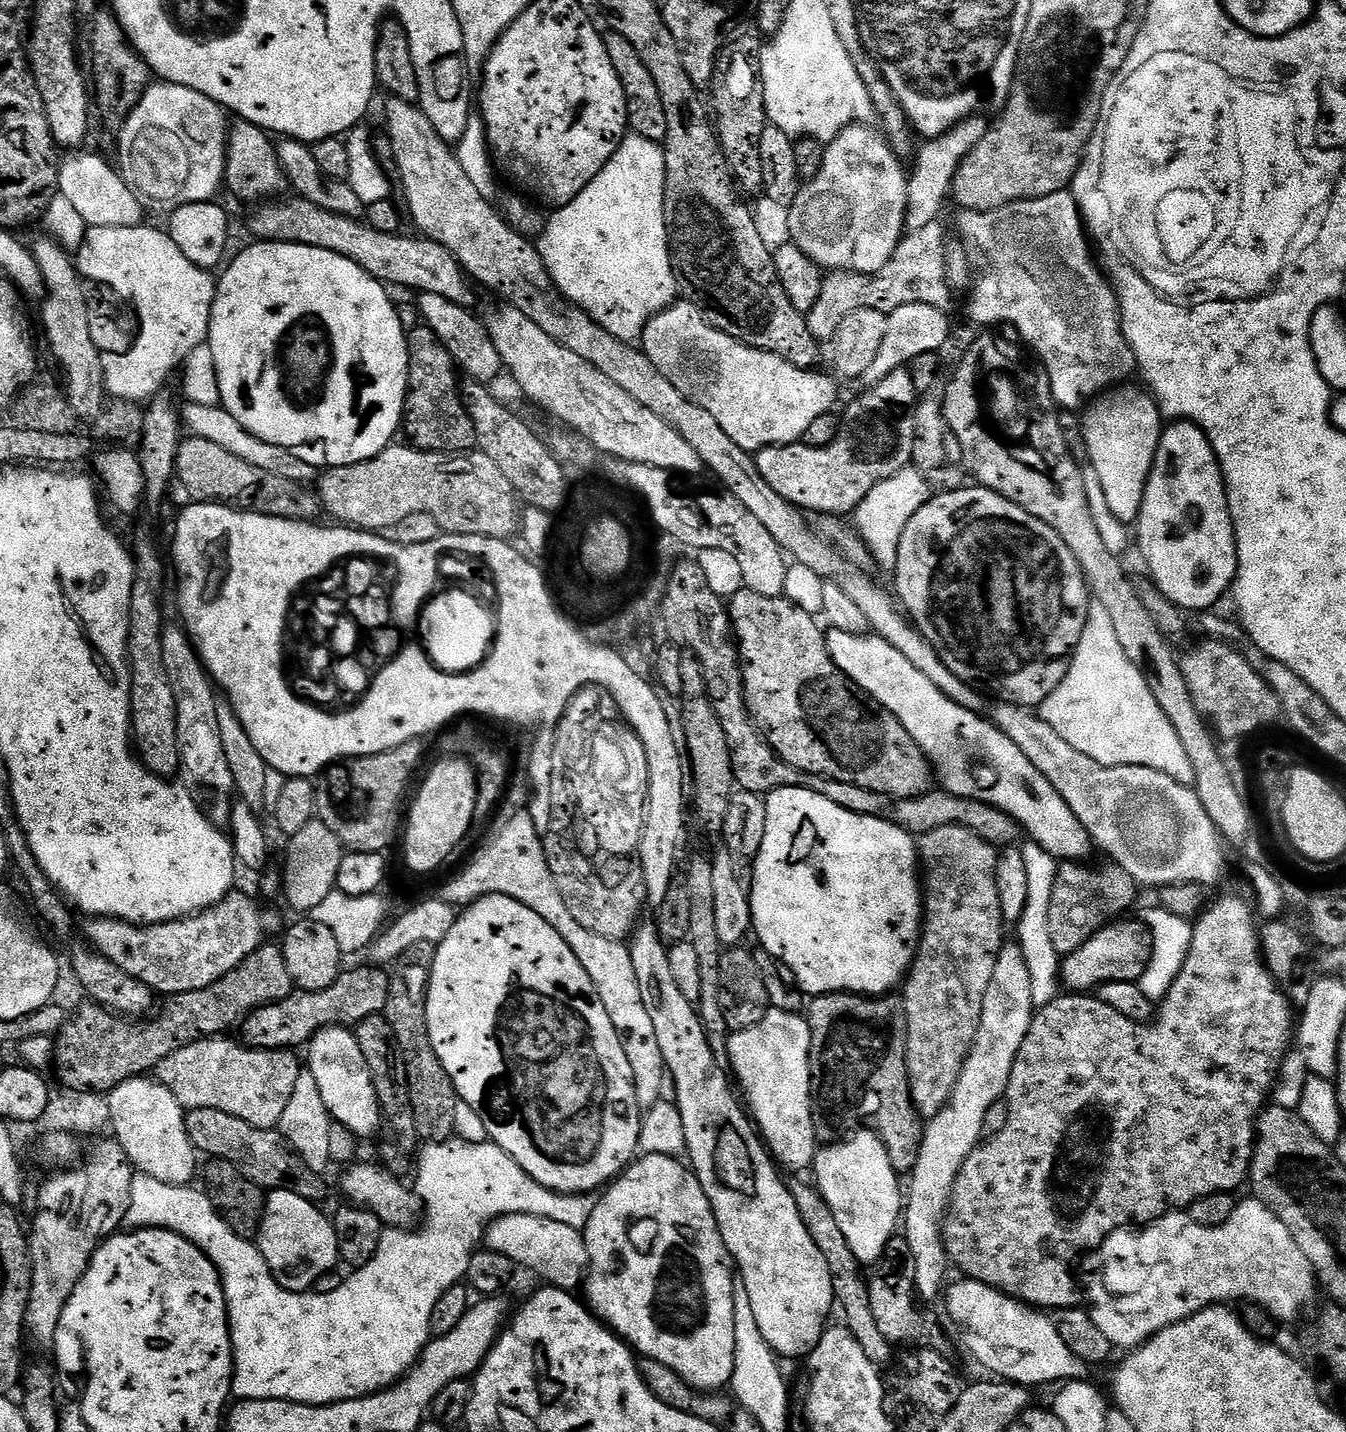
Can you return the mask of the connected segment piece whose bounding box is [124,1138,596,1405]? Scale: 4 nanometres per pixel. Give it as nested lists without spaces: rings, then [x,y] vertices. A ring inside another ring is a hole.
[[[459,1138],[425,1143],[424,1149],[419,1149],[420,1173],[414,1183],[415,1195],[422,1201],[422,1223],[415,1230],[393,1228],[385,1231],[375,1254],[359,1265],[352,1277],[344,1278],[332,1294],[318,1294],[313,1290],[287,1292],[272,1276],[257,1245],[249,1237],[238,1235],[216,1211],[208,1193],[199,1187],[158,1182],[158,1178],[143,1174],[133,1175],[124,1224],[132,1230],[168,1228],[196,1244],[220,1271],[232,1339],[232,1396],[237,1401],[289,1400],[295,1404],[317,1405],[357,1400],[381,1392],[401,1376],[411,1373],[432,1336],[430,1318],[438,1298],[467,1277],[468,1260],[497,1216],[538,1214],[581,1230],[588,1224],[596,1205],[591,1195],[550,1190],[534,1182],[506,1150],[491,1142],[483,1143]]]

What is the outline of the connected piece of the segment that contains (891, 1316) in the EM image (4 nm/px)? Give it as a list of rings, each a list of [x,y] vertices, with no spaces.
[[[897,1234],[892,1237],[890,1242],[886,1242],[883,1259],[871,1269],[871,1272],[872,1280],[870,1276],[870,1279],[867,1281],[870,1310],[874,1314],[874,1322],[878,1322],[878,1331],[882,1334],[882,1338],[886,1338],[889,1344],[893,1346],[912,1343],[920,1348],[932,1348],[936,1352],[947,1353],[949,1351],[948,1340],[944,1337],[943,1330],[940,1329],[930,1317],[923,1316],[923,1314],[916,1309],[918,1297],[914,1287],[914,1262],[912,1261],[907,1238],[902,1234]]]

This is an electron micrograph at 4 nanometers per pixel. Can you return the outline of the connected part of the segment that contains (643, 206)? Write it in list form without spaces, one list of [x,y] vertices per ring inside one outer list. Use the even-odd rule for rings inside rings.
[[[625,135],[620,147],[586,190],[574,202],[555,209],[545,219],[544,230],[538,237],[540,258],[553,289],[581,308],[598,326],[614,334],[614,338],[625,342],[639,341],[648,321],[678,300],[676,275],[668,249],[668,223],[664,217],[665,186],[663,147],[655,140]]]

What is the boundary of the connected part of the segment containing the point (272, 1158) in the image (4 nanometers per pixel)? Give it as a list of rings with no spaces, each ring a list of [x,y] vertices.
[[[193,1108],[185,1115],[186,1130],[197,1153],[205,1157],[225,1160],[233,1164],[246,1179],[254,1182],[257,1188],[265,1190],[289,1188],[295,1189],[302,1198],[320,1202],[324,1196],[324,1184],[321,1173],[309,1172],[300,1163],[299,1156],[289,1148],[279,1131],[267,1128],[255,1128],[234,1114],[222,1114],[222,1110]]]

